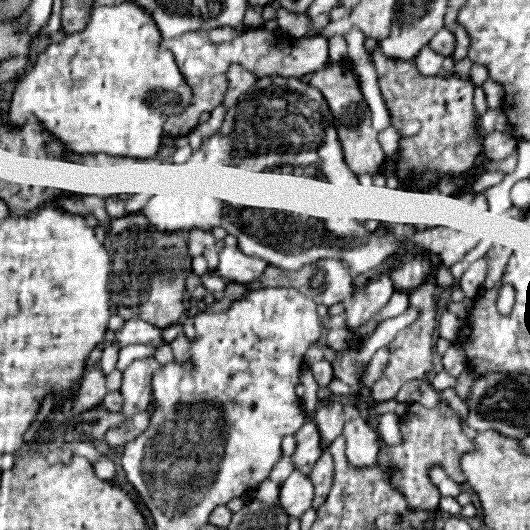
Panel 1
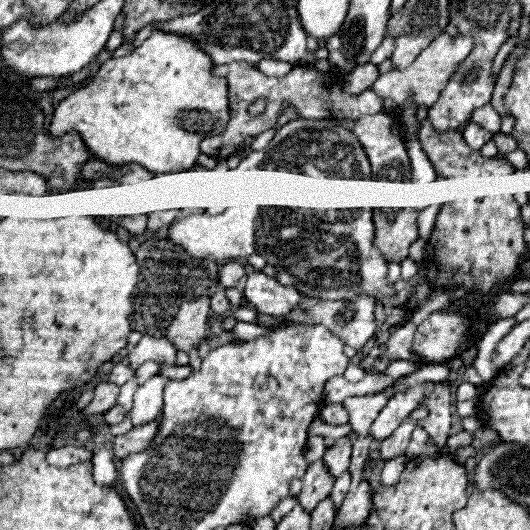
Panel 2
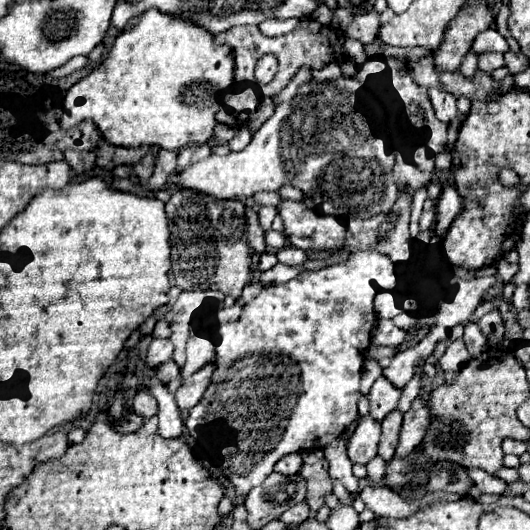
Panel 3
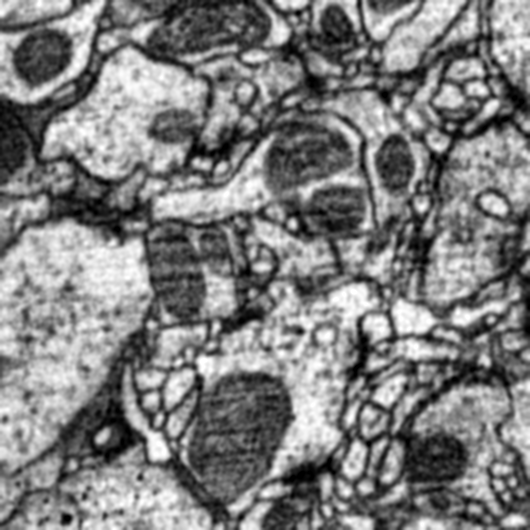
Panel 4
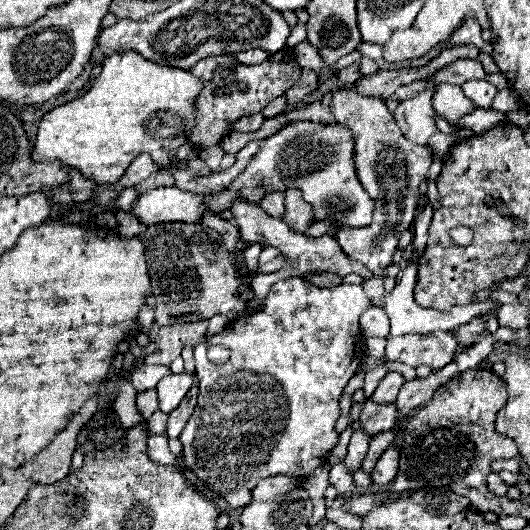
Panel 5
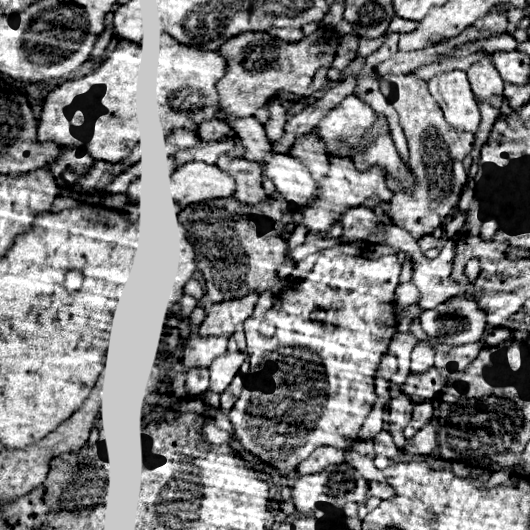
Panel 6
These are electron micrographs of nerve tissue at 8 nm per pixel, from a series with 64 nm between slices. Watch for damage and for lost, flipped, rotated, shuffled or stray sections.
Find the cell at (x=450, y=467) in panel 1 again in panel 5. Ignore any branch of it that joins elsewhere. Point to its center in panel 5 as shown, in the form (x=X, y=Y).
(x=450, y=443)

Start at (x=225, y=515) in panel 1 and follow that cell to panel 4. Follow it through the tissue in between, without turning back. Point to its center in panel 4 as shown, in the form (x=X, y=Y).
(x=278, y=490)

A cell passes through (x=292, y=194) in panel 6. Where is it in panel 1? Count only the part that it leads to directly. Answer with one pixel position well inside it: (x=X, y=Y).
(x=235, y=266)

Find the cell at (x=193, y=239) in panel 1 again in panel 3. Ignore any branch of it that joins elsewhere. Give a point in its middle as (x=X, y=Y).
(x=267, y=215)

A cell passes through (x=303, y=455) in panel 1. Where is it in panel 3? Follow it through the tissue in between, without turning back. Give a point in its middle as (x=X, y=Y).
(x=383, y=398)

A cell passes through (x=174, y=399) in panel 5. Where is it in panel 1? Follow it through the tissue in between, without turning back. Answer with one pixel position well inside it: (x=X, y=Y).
(x=137, y=386)

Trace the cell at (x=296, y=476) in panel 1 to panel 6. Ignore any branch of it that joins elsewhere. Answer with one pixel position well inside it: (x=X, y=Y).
(x=401, y=409)

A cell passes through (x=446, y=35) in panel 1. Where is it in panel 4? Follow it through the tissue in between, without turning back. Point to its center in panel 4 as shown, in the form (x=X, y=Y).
(x=466, y=68)

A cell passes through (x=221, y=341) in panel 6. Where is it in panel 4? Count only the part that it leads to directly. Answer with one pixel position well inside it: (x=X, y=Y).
(x=147, y=379)

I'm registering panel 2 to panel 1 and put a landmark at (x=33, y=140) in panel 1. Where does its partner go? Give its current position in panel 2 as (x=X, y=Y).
(x=73, y=149)

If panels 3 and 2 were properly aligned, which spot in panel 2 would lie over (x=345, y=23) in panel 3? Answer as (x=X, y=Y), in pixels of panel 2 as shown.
(x=340, y=75)

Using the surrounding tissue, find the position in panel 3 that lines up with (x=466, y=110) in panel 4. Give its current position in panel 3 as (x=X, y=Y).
(x=483, y=84)

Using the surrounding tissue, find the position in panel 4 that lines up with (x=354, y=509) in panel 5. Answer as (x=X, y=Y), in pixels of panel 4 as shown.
(x=354, y=509)

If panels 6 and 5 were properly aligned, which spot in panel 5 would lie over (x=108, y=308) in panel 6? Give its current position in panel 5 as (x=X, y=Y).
(x=101, y=329)

